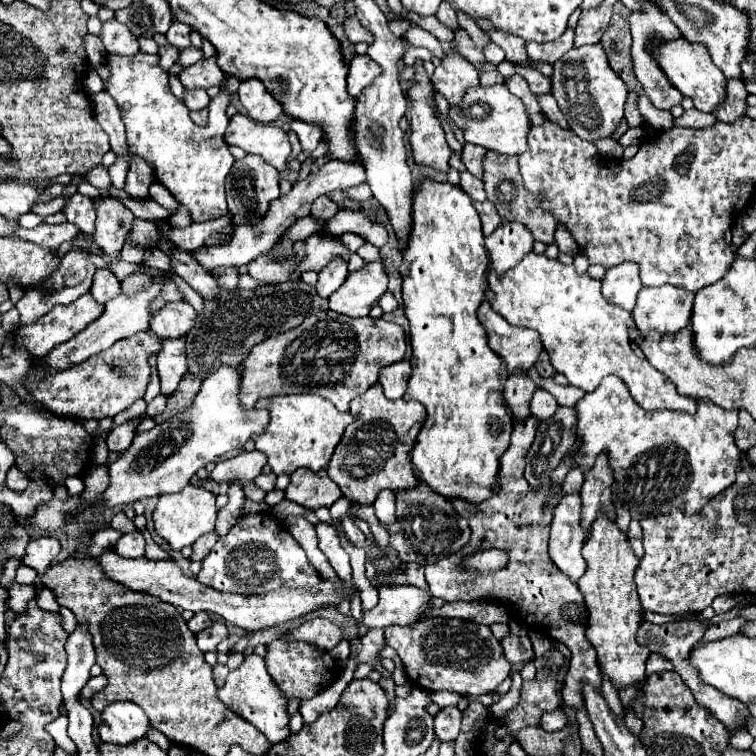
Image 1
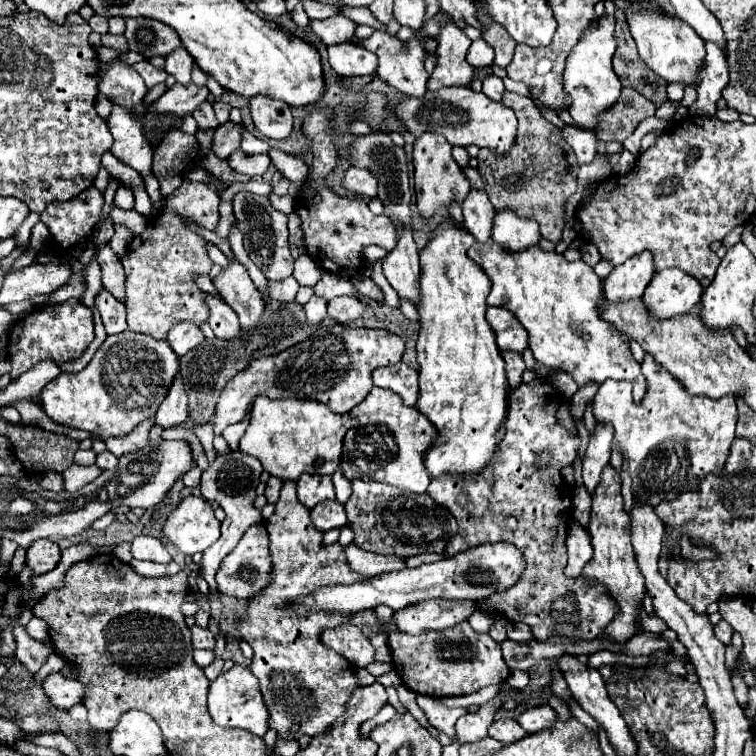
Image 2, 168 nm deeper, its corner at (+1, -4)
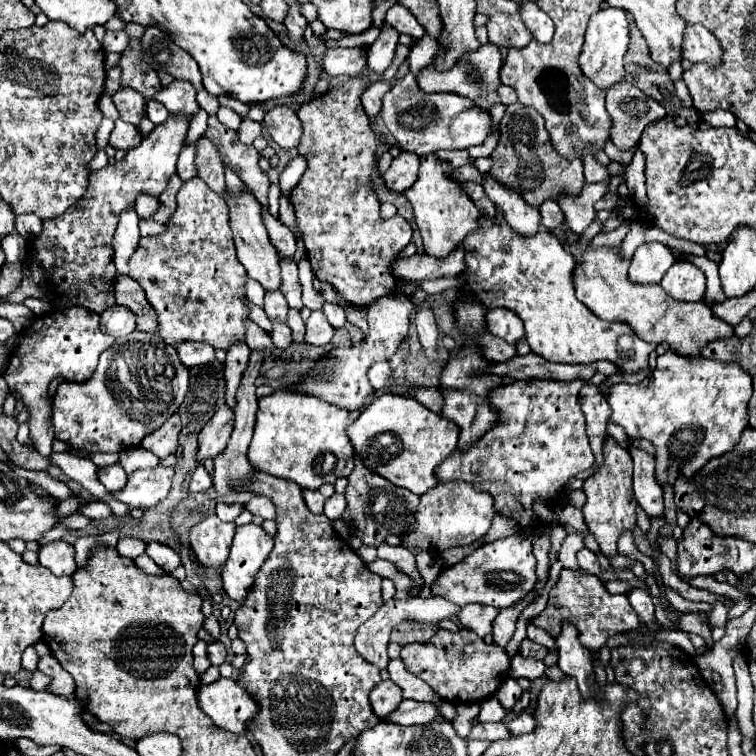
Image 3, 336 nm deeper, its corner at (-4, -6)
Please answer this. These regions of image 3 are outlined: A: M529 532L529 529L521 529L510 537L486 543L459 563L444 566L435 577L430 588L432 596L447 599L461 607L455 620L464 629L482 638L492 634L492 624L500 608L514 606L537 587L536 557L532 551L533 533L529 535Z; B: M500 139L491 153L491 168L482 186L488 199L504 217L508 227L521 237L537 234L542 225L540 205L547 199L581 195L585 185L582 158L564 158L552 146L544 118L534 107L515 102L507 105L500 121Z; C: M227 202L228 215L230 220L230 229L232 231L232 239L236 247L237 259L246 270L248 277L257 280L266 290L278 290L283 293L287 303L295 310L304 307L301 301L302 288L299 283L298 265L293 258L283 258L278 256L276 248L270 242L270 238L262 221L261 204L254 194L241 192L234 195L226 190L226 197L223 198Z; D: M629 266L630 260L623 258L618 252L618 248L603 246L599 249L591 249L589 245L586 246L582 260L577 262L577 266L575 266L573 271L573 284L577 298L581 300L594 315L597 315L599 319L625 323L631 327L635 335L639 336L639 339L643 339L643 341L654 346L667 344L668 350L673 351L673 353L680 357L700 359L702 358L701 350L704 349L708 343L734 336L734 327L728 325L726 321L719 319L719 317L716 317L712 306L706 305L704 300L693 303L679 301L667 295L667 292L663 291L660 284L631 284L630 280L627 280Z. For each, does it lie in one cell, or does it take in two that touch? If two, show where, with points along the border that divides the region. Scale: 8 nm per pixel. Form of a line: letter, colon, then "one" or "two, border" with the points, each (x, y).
A: two, border (461, 607), (471, 602), (481, 602), (499, 608)
B: two, border (488, 176), (490, 175), (513, 190), (529, 205), (538, 208)
C: two, border (278, 256), (280, 277), (278, 289)
D: one

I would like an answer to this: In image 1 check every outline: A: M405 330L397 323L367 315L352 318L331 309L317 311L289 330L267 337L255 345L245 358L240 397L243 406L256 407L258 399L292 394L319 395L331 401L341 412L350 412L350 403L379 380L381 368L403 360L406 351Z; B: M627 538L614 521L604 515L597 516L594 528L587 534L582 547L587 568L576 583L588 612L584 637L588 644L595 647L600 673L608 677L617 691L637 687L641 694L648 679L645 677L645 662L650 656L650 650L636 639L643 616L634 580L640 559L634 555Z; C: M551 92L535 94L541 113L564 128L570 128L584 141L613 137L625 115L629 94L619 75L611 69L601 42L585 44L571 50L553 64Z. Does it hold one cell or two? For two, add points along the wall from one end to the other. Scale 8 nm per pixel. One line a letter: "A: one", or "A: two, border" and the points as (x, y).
A: one
B: one
C: two, border (551, 92), (560, 110), (569, 127)

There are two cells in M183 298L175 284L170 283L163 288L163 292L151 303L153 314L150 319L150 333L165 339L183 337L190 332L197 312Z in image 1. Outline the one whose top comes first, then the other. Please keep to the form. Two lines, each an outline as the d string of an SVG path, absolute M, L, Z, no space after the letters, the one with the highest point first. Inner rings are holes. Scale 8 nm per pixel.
M170 283L166 288L163 288L163 292L154 299L153 303L151 303L151 311L154 313L155 310L161 309L163 305L166 305L169 302L183 300L183 298L184 297L177 289L176 285Z
M187 301L169 302L152 314L149 331L160 339L183 337L194 327L196 317Z

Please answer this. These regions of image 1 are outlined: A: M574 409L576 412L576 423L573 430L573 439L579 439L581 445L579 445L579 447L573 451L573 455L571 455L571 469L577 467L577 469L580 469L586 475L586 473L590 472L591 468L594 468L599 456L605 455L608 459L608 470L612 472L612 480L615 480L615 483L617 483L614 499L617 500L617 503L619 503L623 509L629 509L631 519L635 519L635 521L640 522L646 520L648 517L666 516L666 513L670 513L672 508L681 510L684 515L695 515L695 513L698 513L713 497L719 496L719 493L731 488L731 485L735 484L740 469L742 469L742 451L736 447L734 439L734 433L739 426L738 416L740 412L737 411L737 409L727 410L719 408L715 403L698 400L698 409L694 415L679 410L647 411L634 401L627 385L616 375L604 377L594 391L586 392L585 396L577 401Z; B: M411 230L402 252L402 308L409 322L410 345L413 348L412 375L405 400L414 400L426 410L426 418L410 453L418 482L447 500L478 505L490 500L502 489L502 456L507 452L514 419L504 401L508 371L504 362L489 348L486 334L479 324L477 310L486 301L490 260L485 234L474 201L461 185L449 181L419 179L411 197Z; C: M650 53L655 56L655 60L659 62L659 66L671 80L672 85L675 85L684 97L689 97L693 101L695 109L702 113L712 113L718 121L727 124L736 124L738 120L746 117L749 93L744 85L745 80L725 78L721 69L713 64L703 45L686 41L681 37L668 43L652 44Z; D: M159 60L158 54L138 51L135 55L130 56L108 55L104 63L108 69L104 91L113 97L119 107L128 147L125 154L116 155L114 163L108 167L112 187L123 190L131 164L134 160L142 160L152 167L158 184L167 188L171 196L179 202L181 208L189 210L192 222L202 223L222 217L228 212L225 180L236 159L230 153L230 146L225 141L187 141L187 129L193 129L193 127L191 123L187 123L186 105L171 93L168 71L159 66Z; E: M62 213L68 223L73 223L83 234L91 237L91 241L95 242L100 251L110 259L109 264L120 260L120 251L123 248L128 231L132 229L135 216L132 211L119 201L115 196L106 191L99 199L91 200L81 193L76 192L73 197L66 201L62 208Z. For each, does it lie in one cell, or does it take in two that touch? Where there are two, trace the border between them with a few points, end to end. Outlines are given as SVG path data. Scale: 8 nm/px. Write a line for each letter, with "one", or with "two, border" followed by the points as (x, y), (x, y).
A: one
B: one
C: two, border (728, 80), (726, 82), (725, 101), (712, 113)
D: one
E: two, border (93, 200), (95, 219), (94, 232), (91, 237)

